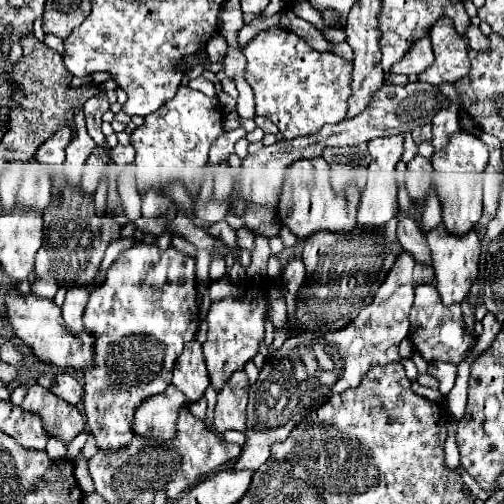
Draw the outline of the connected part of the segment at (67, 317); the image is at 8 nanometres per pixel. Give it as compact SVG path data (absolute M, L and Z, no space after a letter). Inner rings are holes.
M69 288L63 304L63 320L73 334L83 330L83 312L89 302L89 288Z

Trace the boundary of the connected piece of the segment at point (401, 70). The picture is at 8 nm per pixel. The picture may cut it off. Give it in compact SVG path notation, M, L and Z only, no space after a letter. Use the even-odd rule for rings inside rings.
M427 34L421 40L417 40L417 44L413 44L413 48L409 48L409 52L403 56L403 60L393 64L391 72L409 76L409 74L421 74L425 68L429 68L435 60L429 42L431 40Z

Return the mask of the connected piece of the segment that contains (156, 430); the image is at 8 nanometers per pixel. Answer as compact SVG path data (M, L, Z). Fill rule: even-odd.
M173 384L157 396L151 396L145 400L137 412L133 430L135 434L141 434L141 438L147 438L151 442L167 442L177 436L177 416L179 410L185 408L189 400L185 394L181 394Z

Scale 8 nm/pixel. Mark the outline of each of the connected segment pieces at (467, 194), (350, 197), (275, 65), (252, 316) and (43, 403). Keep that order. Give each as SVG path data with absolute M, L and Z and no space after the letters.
M461 130L449 138L445 150L435 152L430 159L435 172L433 186L443 210L443 224L447 232L453 232L455 236L467 234L481 218L481 174L461 174L461 172L483 172L487 158L489 152L483 140Z
M323 158L297 160L289 166L283 192L279 198L279 218L295 236L307 238L315 232L349 232L357 226L357 208L359 208L359 190L349 186L343 192L333 192L329 182L329 164Z
M269 28L253 36L253 40L247 46L243 46L243 54L247 58L245 80L253 88L257 114L267 116L271 122L275 122L285 140L315 134L325 124L339 124L341 120L345 120L347 98L351 96L351 72L353 72L351 62L339 60L333 54L317 52L293 32L281 28Z
M249 296L245 298L225 298L221 302L213 302L211 310L207 314L207 340L203 344L203 352L207 358L207 370L211 376L211 386L215 392L219 392L229 380L229 376L237 370L243 370L243 366L257 354L259 342L265 336L265 318L269 312L267 296L259 296L253 302L249 302Z
M39 384L29 388L21 408L27 412L35 412L41 418L45 432L65 444L69 444L79 432L85 430L83 414Z

